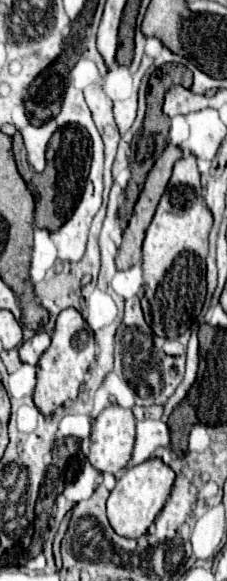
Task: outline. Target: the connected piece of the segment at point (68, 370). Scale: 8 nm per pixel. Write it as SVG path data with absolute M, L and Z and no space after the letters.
M74 308L62 310L62 314L56 320L54 336L50 348L42 354L38 368L36 368L36 392L34 392L34 404L44 416L52 416L56 408L60 408L66 400L74 400L78 396L78 388L84 380L84 374L88 372L88 366L94 362L94 334L84 322L82 314Z

